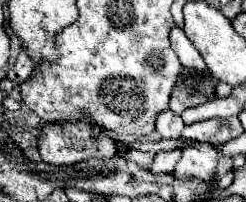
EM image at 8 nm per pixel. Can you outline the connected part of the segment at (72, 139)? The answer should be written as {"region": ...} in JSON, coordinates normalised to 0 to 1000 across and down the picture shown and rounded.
{"region":[[[248,599],[248,609],[199,609],[175,629],[175,658],[159,678],[159,757],[183,807],[240,827],[240,817],[305,817],[370,777],[394,777],[394,787],[459,777],[476,757],[476,718],[459,688],[427,668],[427,639],[386,639],[378,619],[354,619],[354,599],[272,609],[272,629],[256,629],[256,599]]]}

